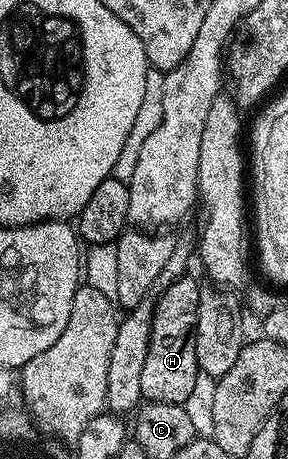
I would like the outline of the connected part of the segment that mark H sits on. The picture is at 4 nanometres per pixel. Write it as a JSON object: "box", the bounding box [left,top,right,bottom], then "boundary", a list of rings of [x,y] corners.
{"box":[142,276,202,404],"boundary":[[[191,276],[174,280],[170,287],[156,299],[151,324],[150,348],[144,361],[142,399],[148,402],[165,402],[166,404],[183,404],[196,384],[199,371],[196,362],[194,330],[197,326],[197,309],[200,306],[202,283],[197,283]]]}

